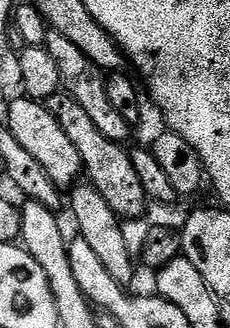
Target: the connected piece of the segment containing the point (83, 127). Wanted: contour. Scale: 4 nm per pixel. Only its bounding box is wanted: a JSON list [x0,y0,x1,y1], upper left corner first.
[45,93,149,221]

